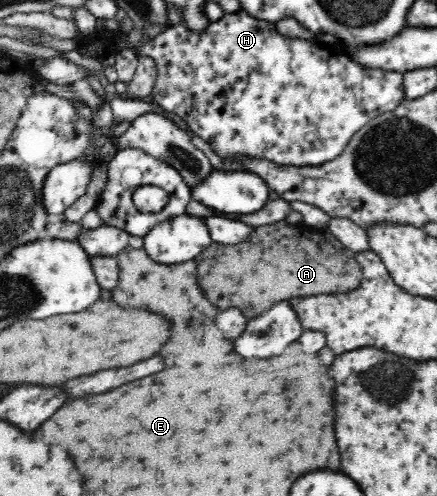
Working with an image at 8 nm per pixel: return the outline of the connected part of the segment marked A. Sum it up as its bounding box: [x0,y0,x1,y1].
[195,220,362,319]

